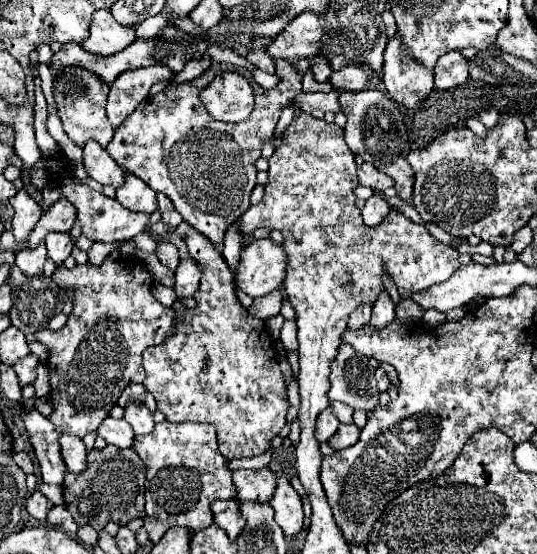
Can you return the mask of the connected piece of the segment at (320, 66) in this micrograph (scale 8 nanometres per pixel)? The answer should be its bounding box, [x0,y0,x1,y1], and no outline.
[312,53,332,83]

